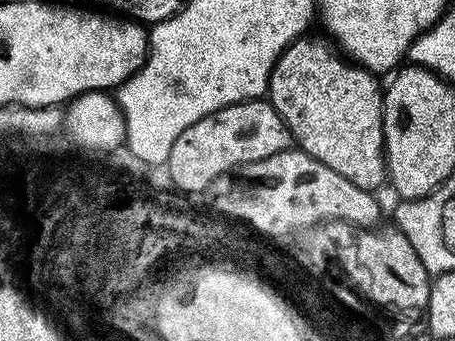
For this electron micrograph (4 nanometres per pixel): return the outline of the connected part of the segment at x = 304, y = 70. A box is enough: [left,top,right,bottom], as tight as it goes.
[268,36,388,191]

